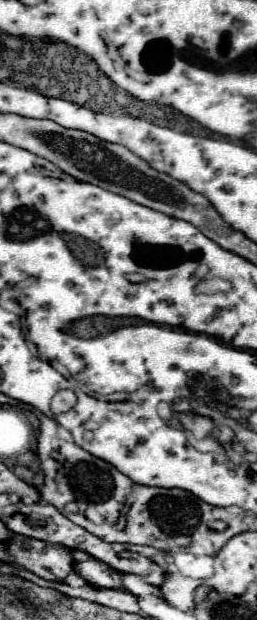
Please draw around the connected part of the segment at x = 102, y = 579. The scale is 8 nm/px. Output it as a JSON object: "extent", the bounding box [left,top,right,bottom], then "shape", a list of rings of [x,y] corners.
{"extent":[74,561,122,589],"shape":[[[74,561],[74,571],[84,577],[88,583],[96,587],[110,587],[110,589],[122,589],[120,587],[120,575],[114,573],[106,563],[102,561]]]}

